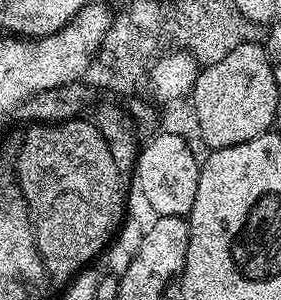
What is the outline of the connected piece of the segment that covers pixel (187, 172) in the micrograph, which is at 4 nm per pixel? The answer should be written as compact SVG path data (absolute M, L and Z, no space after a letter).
M164 131L158 135L138 149L133 176L139 179L139 188L156 217L186 217L193 206L193 198L197 198L200 157L195 157L194 150L187 145L190 144L188 137Z

